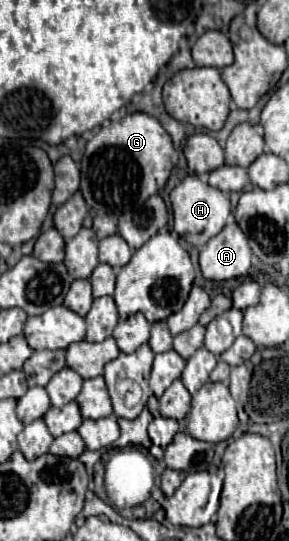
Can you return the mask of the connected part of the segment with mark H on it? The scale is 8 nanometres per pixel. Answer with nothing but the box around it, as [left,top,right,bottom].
[170,176,232,248]

